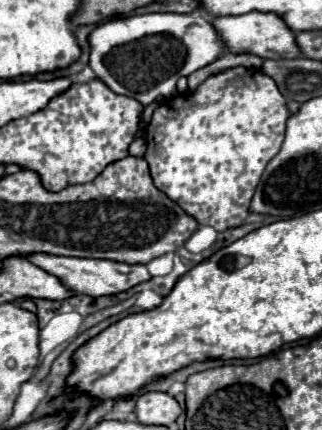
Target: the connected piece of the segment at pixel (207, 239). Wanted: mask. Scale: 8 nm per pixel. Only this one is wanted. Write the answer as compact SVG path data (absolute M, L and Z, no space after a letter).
M199 227L195 231L195 235L185 243L185 249L191 253L201 253L205 249L209 249L217 239L217 231L213 227Z

